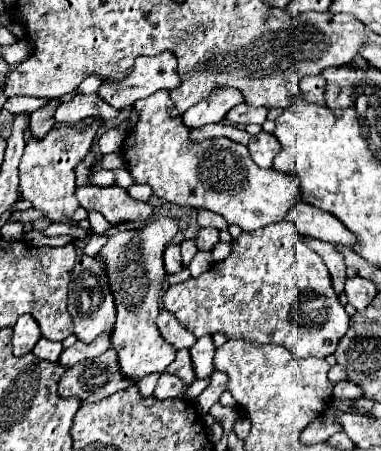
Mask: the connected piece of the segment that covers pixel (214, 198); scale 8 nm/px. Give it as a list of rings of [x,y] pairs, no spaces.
[[[154,92],[154,96],[138,100],[134,108],[140,112],[140,122],[136,124],[134,132],[128,134],[122,154],[130,164],[130,174],[134,176],[134,180],[138,184],[152,186],[154,196],[164,198],[178,206],[192,206],[192,208],[202,206],[210,212],[224,216],[228,224],[238,224],[246,232],[284,220],[288,216],[288,210],[302,200],[298,176],[290,176],[274,168],[268,168],[268,170],[258,168],[250,158],[248,146],[228,138],[214,138],[200,144],[192,144],[190,128],[186,128],[180,118],[170,116],[170,108],[174,108],[174,104],[170,102],[168,92]]]

